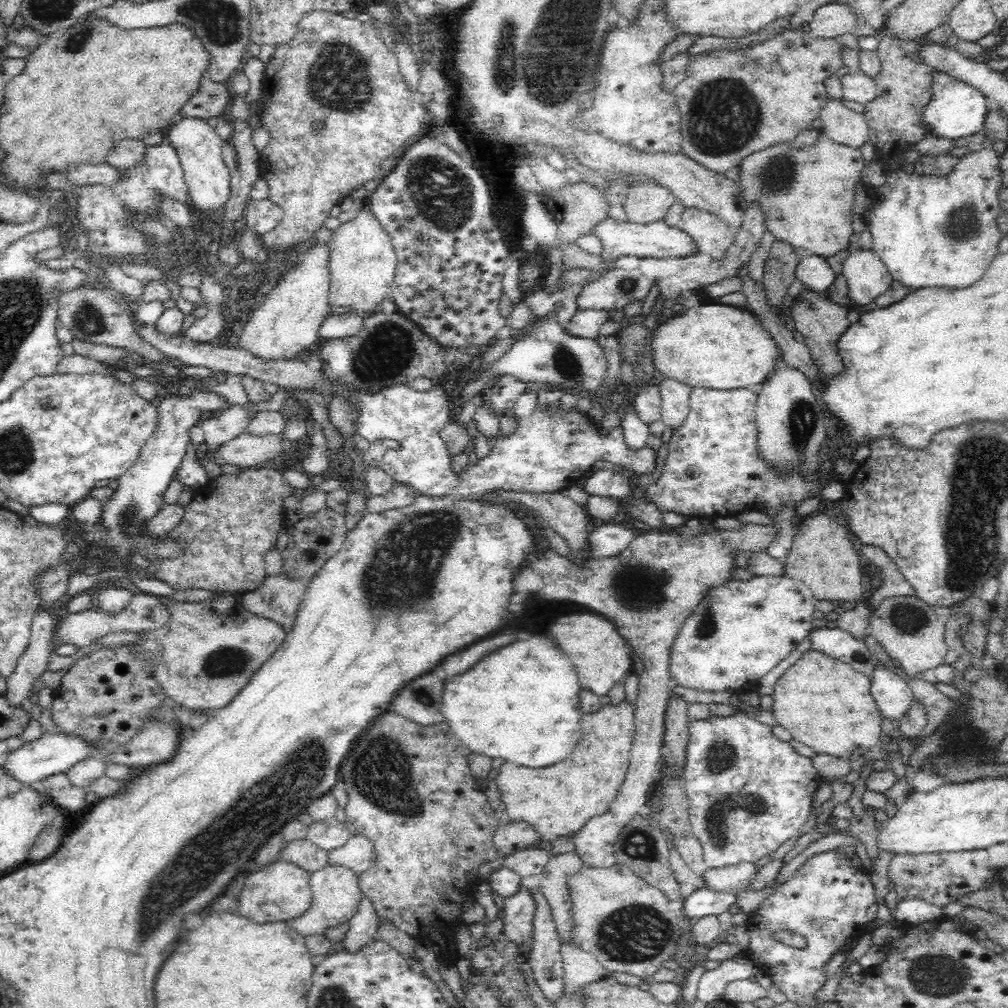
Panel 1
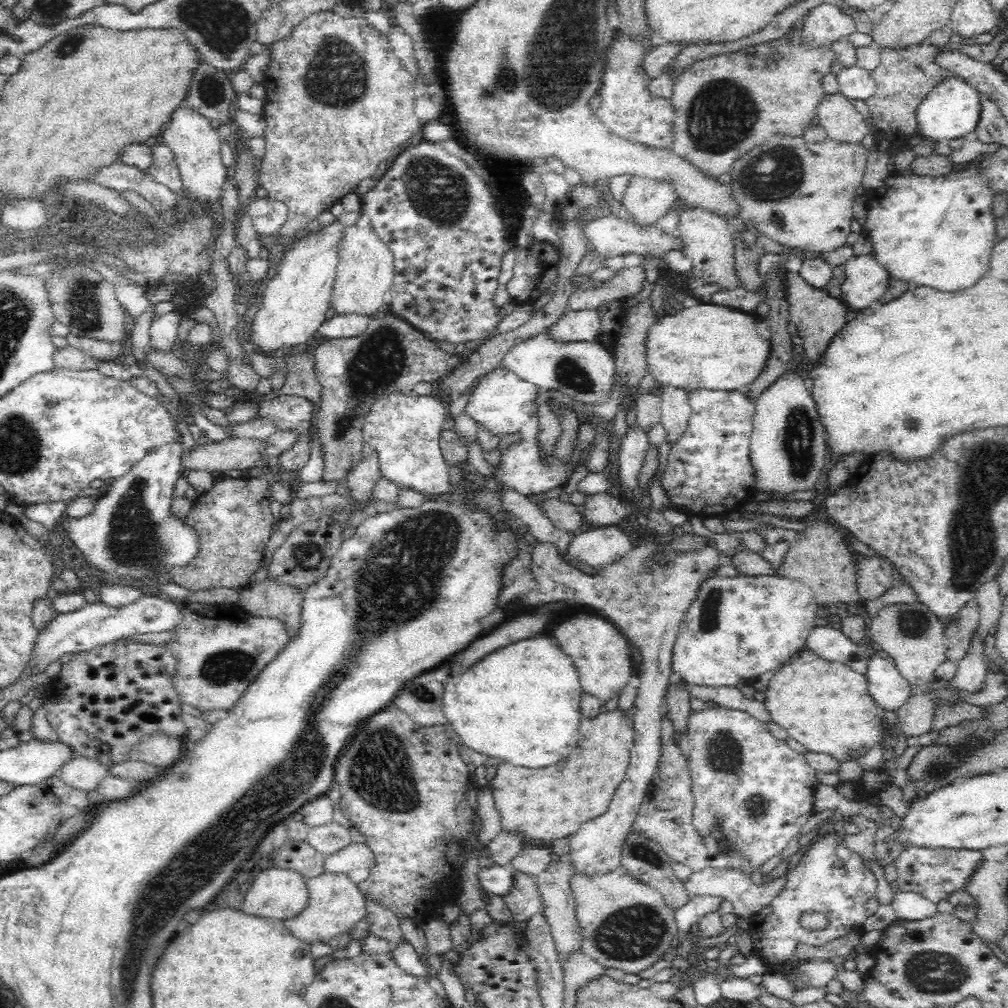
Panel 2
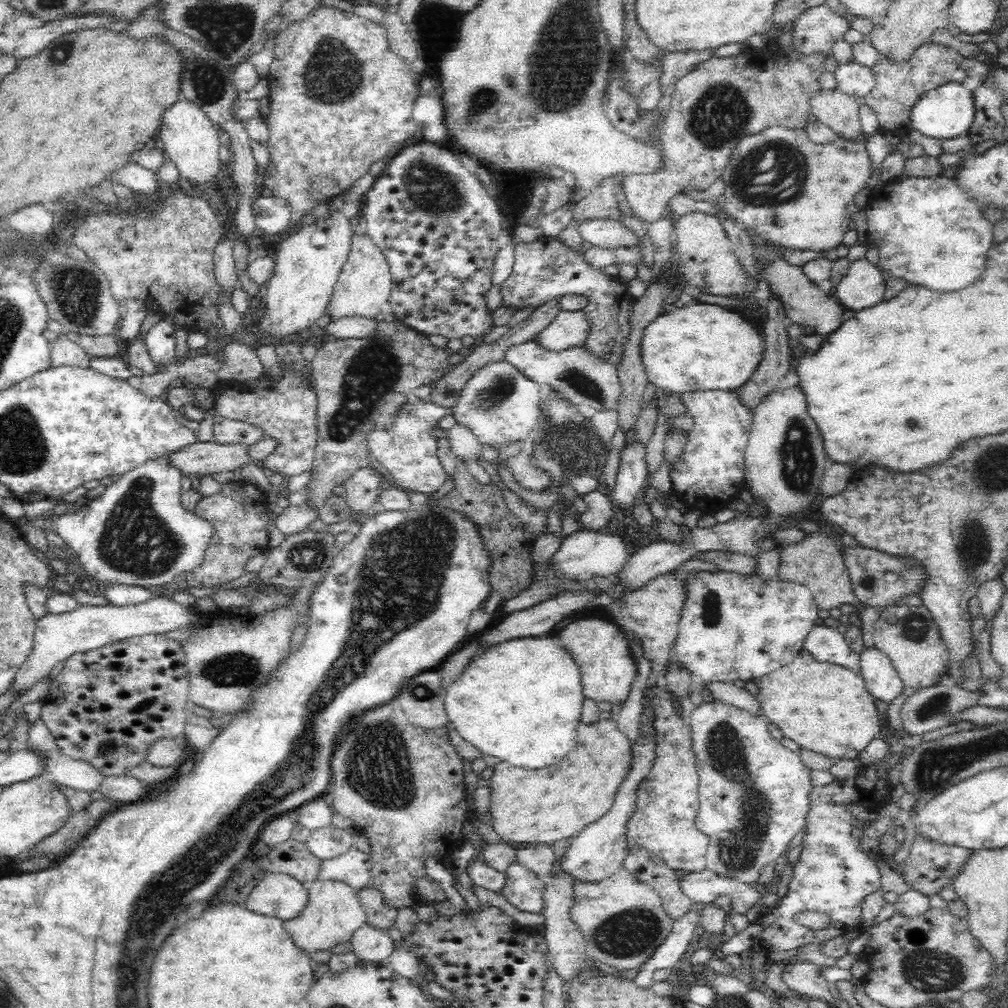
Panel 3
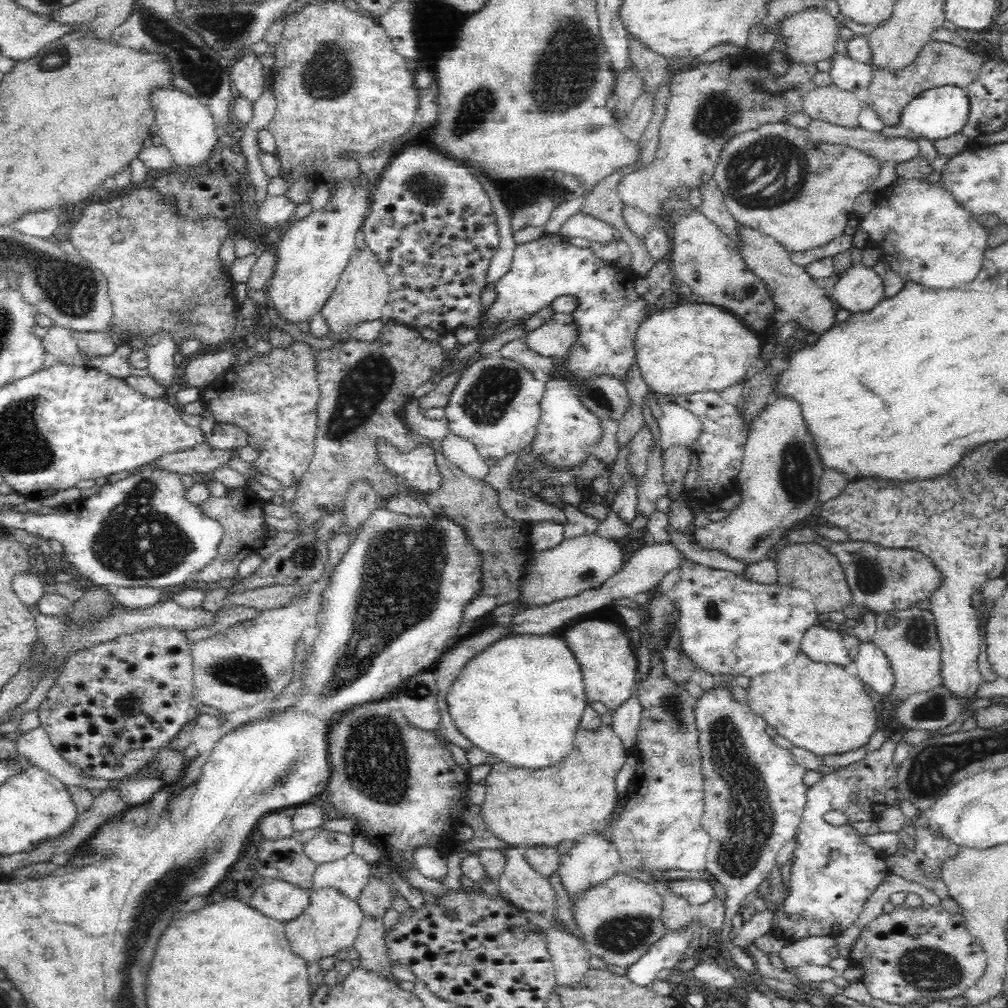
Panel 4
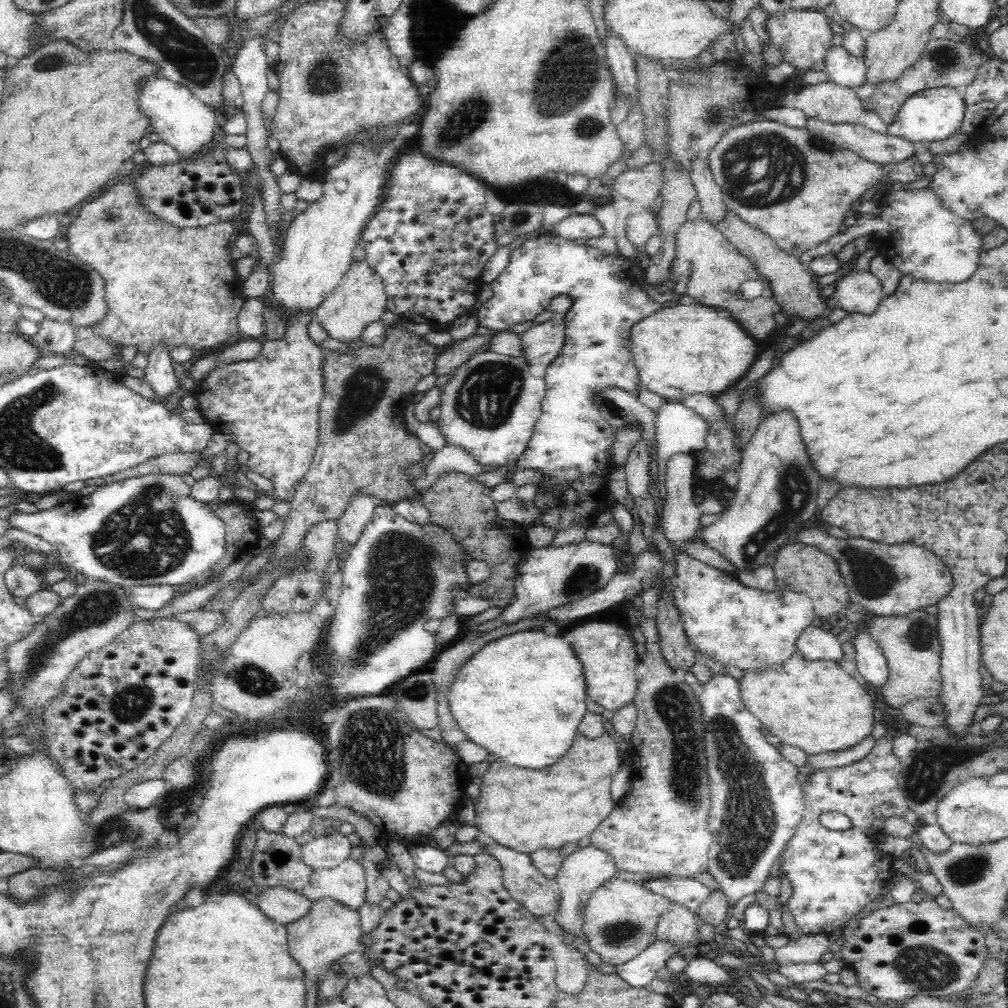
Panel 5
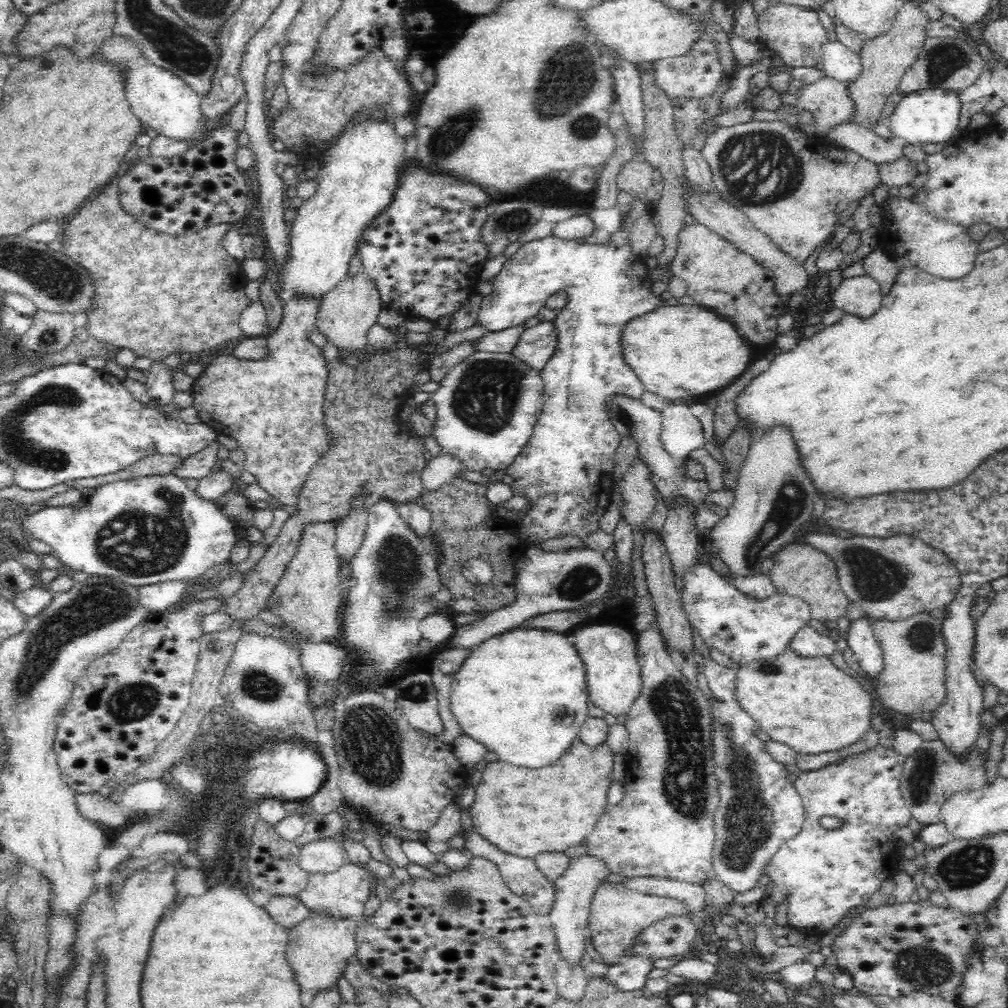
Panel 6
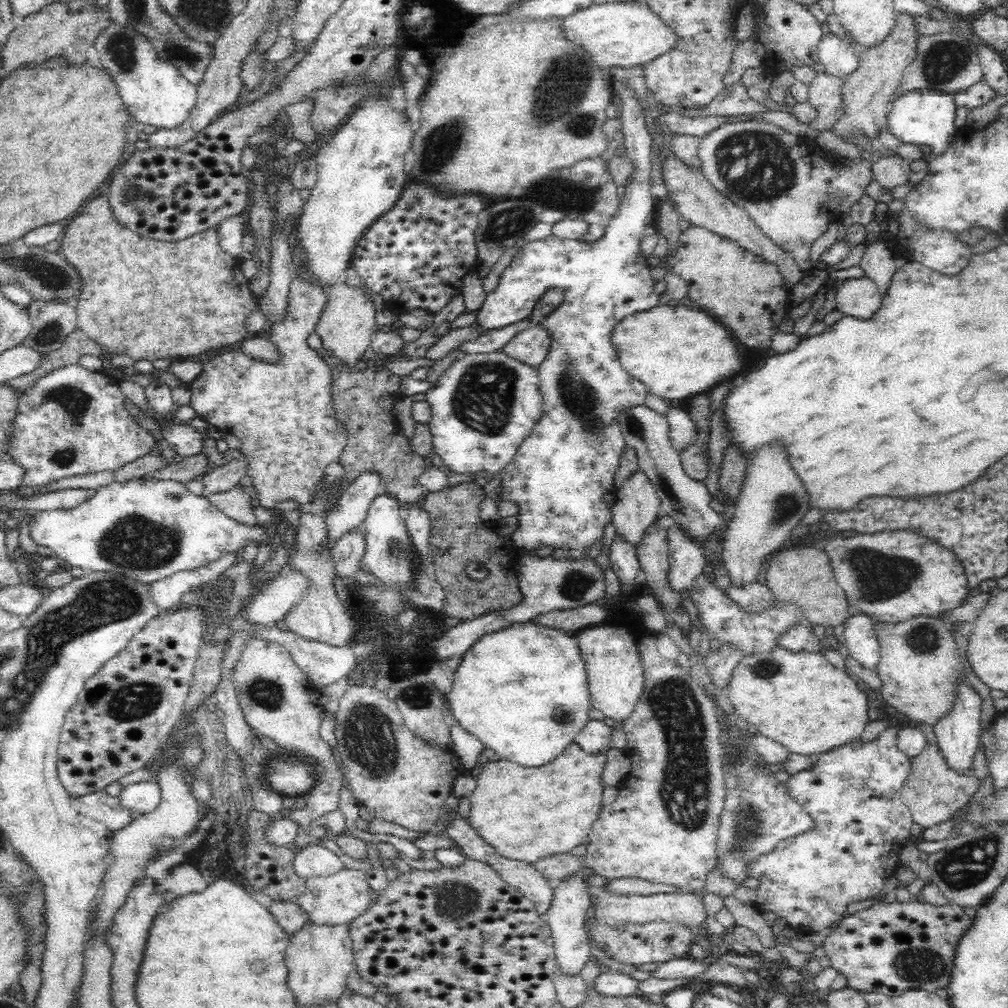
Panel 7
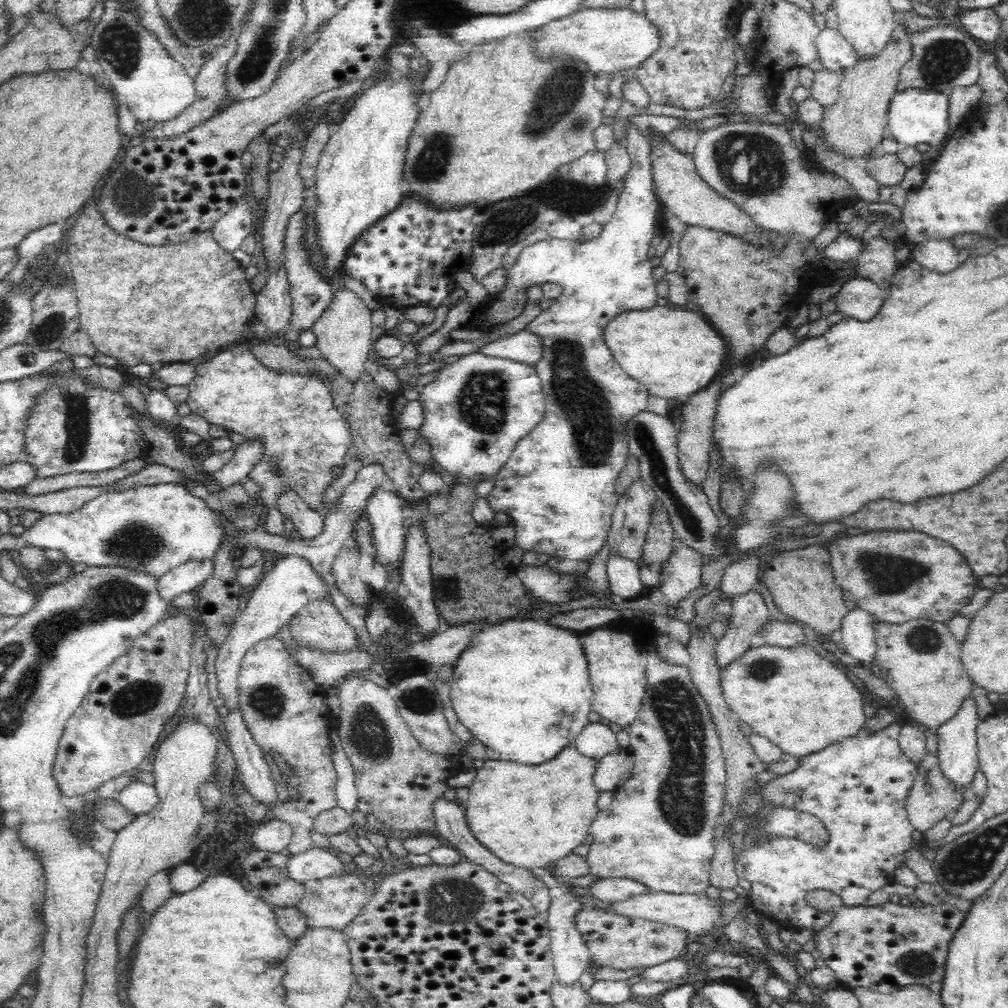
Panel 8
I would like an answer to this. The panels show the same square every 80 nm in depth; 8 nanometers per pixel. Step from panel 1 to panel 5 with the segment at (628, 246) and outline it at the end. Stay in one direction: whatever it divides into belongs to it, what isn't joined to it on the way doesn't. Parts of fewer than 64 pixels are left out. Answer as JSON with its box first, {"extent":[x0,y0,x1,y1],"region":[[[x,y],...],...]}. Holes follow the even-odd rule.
{"extent":[553,214,605,242],"region":[[[572,214],[558,222],[553,233],[572,242],[581,238],[588,241],[592,238],[603,238],[605,229],[602,227],[602,223],[592,215]]]}

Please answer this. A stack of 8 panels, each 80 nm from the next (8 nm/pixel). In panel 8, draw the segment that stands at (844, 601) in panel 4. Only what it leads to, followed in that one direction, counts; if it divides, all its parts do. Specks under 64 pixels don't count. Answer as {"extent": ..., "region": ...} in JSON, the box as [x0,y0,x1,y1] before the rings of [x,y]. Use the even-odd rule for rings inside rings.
{"extent":[760,545,850,636],"region":[[[814,545],[769,555],[764,560],[760,573],[762,573],[763,583],[770,591],[773,602],[780,612],[785,613],[790,618],[795,618],[795,620],[801,620],[812,627],[816,634],[822,636],[841,628],[842,619],[850,610],[844,604],[842,588],[836,583],[831,569],[831,557],[827,549],[824,550],[824,546],[816,548],[816,545]]]}

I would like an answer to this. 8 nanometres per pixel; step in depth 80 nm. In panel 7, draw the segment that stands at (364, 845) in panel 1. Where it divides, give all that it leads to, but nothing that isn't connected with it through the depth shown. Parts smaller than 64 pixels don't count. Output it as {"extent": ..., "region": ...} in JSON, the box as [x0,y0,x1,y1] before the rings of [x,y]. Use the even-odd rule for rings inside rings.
{"extent":[296,867,372,924],"region":[[[343,867],[330,876],[312,876],[306,880],[307,890],[296,897],[296,902],[308,913],[309,920],[317,924],[349,924],[362,916],[371,904],[372,889],[363,870]]]}

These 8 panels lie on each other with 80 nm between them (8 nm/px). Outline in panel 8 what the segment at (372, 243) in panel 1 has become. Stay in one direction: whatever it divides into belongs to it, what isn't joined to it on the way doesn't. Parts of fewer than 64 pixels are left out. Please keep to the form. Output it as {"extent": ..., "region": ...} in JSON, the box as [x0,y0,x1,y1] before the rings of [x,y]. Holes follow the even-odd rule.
{"extent":[312,285,373,379],"region":[[[344,285],[337,287],[332,293],[332,304],[312,325],[315,334],[316,348],[320,350],[322,358],[326,359],[334,368],[340,369],[348,379],[357,379],[366,373],[366,362],[373,346],[372,311],[369,310],[353,291],[345,289]]]}

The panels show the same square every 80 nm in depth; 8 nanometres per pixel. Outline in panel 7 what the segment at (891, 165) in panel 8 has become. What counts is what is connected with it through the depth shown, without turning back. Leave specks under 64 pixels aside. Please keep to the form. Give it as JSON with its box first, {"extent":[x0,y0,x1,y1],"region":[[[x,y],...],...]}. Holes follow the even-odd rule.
{"extent":[874,154,910,191],"region":[[[890,154],[874,160],[874,177],[882,189],[888,191],[907,184],[910,180],[910,163],[899,154]]]}

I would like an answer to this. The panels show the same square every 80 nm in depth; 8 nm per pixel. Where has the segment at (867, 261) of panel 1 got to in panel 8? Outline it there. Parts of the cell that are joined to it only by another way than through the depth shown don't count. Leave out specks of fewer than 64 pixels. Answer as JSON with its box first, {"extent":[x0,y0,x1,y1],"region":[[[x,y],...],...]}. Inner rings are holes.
{"extent":[834,276,887,321],"region":[[[853,276],[846,278],[834,299],[838,311],[844,317],[867,321],[880,311],[886,296],[887,291],[882,290],[874,281]]]}

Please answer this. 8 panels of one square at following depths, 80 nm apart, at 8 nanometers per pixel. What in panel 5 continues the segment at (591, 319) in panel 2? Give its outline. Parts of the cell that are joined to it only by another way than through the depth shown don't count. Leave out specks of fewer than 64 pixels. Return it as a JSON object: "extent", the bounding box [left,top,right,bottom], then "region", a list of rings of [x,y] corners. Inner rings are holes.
{"extent":[520,314,567,366],"region":[[[554,314],[546,322],[533,325],[520,335],[526,361],[532,366],[550,366],[556,356],[562,354],[567,340],[567,320],[564,315]]]}

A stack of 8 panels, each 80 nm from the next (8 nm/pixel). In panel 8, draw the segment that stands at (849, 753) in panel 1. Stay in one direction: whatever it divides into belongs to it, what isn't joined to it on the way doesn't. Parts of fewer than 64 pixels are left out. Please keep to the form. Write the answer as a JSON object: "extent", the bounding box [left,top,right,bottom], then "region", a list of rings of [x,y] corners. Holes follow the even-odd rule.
{"extent":[721,644,868,757],"region":[[[768,644],[752,647],[736,663],[722,672],[721,686],[725,701],[737,720],[752,727],[752,731],[770,739],[786,754],[804,757],[858,735],[868,722],[864,714],[864,698],[846,674],[827,659],[821,658],[808,644],[795,648],[780,648]]]}

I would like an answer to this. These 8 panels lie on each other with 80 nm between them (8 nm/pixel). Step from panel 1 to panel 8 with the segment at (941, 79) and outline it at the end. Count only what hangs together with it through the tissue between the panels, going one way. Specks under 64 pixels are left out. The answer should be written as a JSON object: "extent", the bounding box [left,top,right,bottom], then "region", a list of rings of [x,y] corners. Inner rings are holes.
{"extent":[887,88,951,164],"region":[[[908,88],[898,92],[892,98],[887,114],[887,127],[891,136],[901,147],[927,144],[928,152],[922,152],[924,164],[936,160],[946,150],[951,130],[948,123],[950,116],[950,96],[943,92],[928,91],[922,88]]]}

